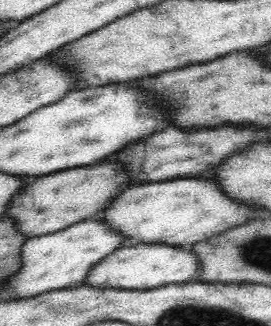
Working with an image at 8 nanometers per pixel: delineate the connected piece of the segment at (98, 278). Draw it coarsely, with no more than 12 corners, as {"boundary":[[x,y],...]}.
{"boundary":[[128,244],[87,275],[91,286],[146,290],[199,271],[187,247]]}

